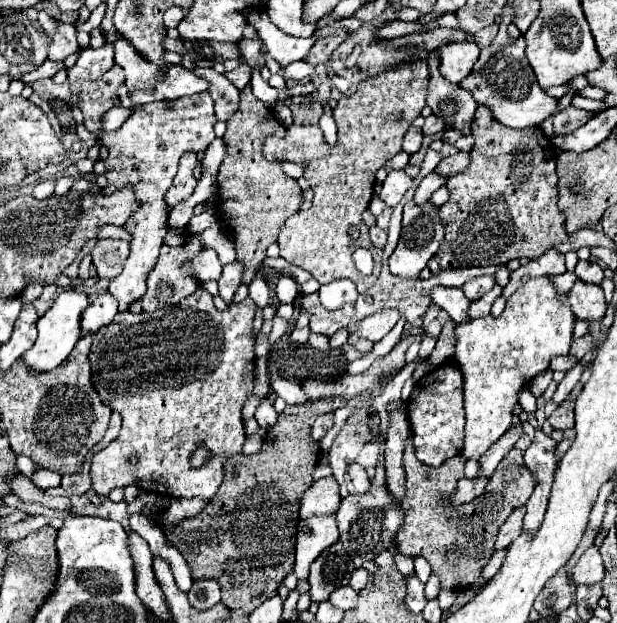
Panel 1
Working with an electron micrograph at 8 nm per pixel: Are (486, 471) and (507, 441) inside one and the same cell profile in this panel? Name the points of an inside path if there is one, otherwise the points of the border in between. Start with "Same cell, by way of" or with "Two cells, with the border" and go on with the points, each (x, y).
Same cell, by way of (495, 455)

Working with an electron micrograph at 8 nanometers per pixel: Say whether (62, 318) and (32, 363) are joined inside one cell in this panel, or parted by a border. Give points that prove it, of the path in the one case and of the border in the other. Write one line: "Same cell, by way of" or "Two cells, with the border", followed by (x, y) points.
Same cell, by way of (32, 361)

